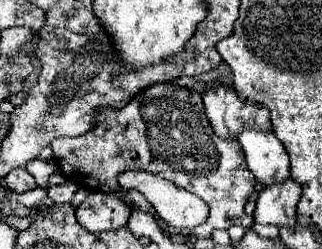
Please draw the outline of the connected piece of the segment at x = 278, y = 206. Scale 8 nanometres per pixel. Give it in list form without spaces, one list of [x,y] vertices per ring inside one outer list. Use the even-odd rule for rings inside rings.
[[[285,179],[283,183],[265,185],[257,197],[255,221],[257,223],[271,223],[271,225],[285,225],[295,227],[295,207],[301,195],[301,185],[295,179]]]

